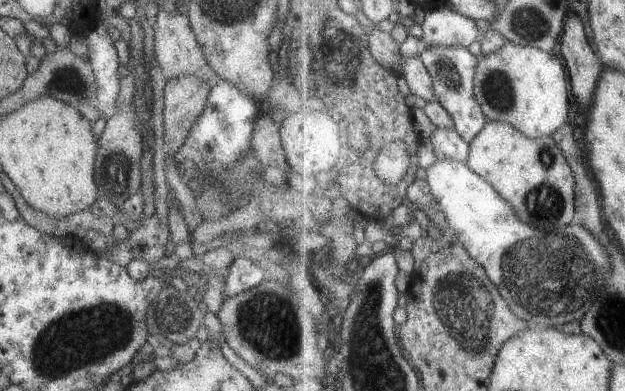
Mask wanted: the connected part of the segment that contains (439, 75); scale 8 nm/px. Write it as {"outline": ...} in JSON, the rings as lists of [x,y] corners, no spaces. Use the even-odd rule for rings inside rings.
{"outline":[[[455,45],[421,48],[419,56],[423,59],[434,81],[435,100],[451,113],[455,121],[455,130],[467,143],[471,144],[471,141],[485,129],[489,121],[475,96],[475,77],[477,77],[477,67],[481,63],[480,57],[473,55],[463,46]]]}

